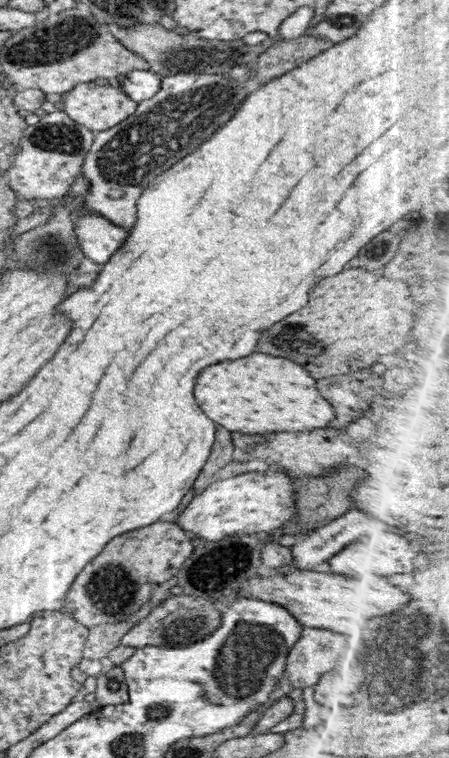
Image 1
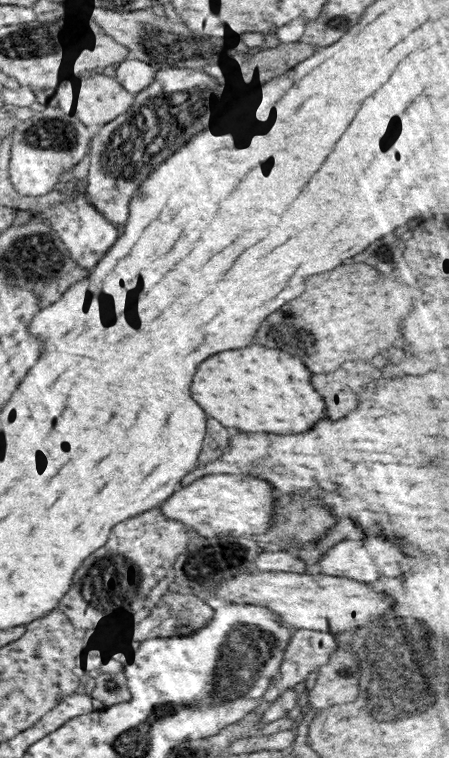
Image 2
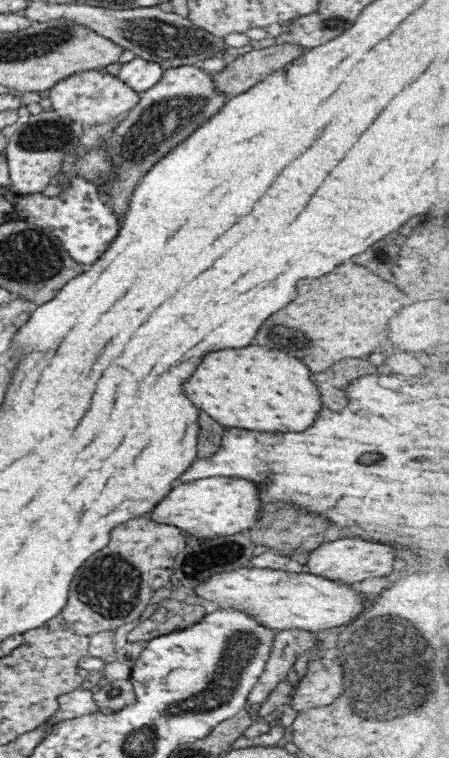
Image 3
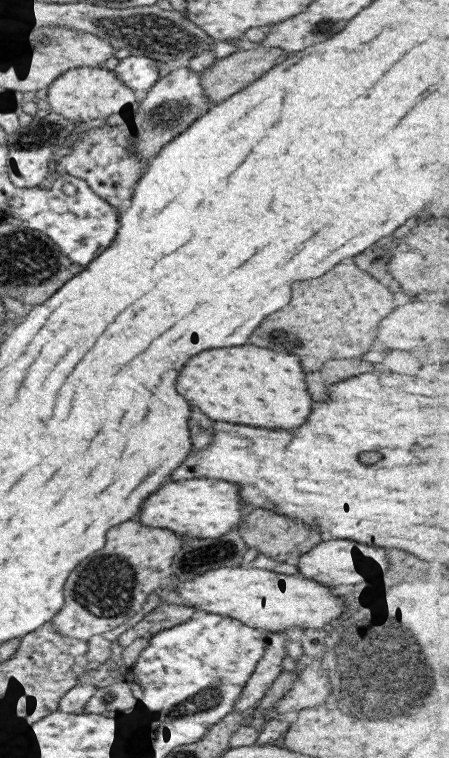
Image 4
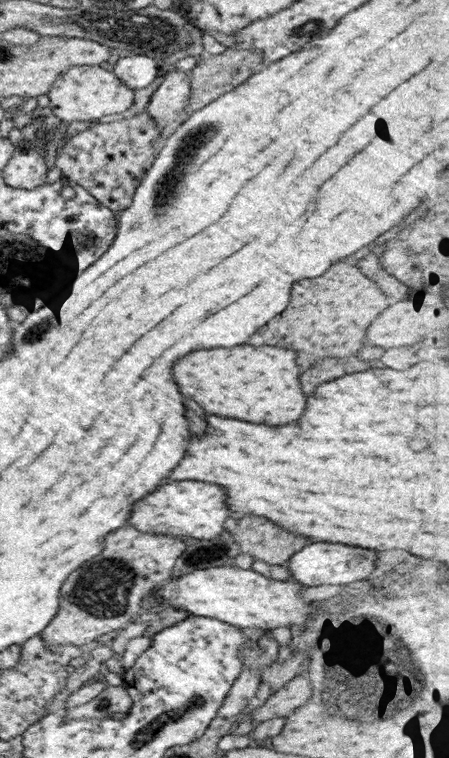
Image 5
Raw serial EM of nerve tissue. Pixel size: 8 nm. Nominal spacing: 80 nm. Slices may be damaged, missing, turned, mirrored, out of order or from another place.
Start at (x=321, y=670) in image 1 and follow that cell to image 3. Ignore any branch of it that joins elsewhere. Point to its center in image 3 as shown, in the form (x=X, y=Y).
(x=288, y=644)

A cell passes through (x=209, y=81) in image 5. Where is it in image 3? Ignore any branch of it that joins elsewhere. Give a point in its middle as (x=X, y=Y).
(x=245, y=72)

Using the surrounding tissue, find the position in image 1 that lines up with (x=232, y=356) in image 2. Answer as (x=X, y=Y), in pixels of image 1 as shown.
(x=232, y=362)

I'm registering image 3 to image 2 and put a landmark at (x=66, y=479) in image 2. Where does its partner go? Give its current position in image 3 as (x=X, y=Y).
(x=68, y=478)

